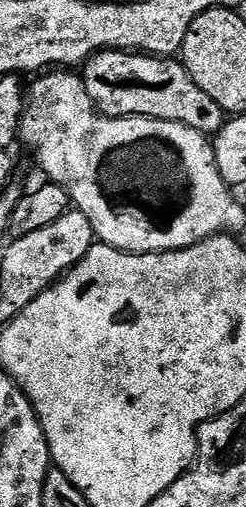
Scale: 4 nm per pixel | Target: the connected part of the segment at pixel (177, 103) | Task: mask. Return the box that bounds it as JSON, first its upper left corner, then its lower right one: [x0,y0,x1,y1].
[82,51,226,137]

